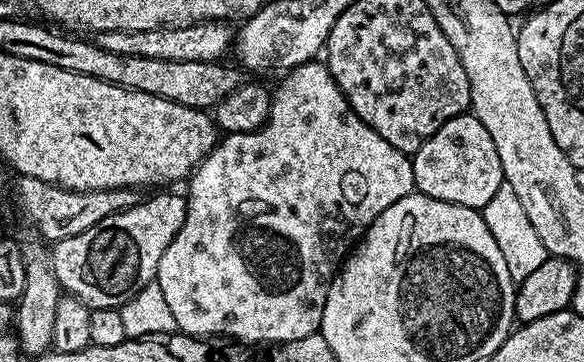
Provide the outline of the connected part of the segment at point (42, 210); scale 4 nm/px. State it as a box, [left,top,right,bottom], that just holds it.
[16,176,138,243]

